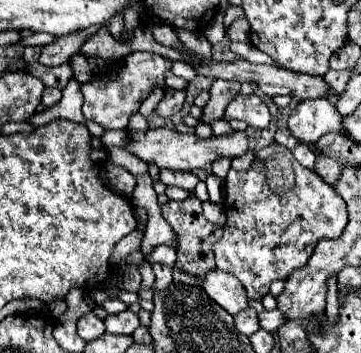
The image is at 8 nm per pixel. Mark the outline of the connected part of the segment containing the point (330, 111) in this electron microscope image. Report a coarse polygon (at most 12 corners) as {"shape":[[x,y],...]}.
{"shape":[[301,100],[289,130],[317,142],[341,130],[343,116],[329,100]]}

